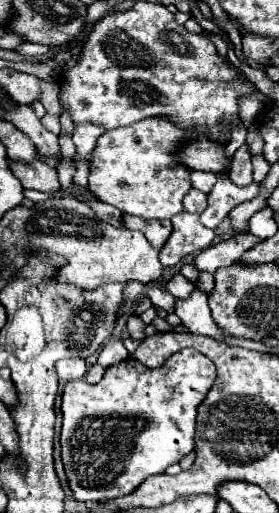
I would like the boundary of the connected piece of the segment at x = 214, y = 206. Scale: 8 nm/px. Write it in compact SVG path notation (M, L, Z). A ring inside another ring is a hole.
M221 176L209 194L209 206L199 214L199 220L207 228L217 228L221 220L241 202L247 202L259 194L261 184L249 184L249 186L235 186L229 176Z

